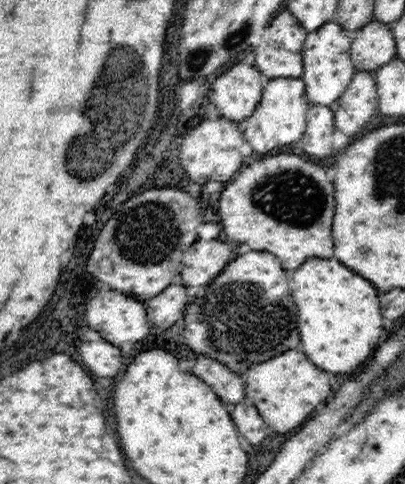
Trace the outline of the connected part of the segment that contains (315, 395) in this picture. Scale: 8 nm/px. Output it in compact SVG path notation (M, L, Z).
M301 348L286 352L266 362L250 365L240 372L245 380L245 399L256 406L264 424L276 432L289 432L304 424L332 395L330 376L320 370Z

